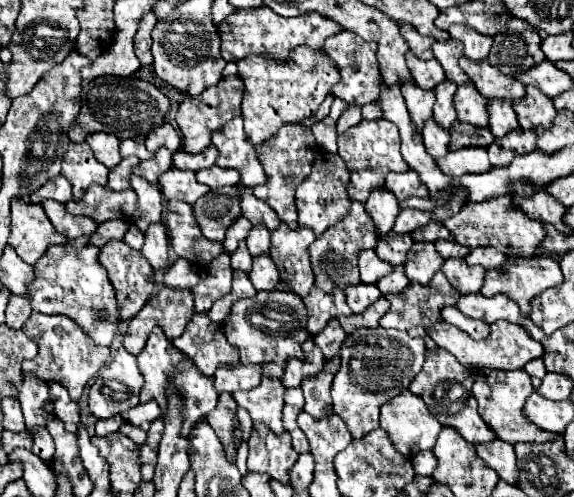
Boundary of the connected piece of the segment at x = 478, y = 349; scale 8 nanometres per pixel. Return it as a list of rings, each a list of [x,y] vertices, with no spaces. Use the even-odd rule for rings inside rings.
[[[440,321],[432,327],[426,329],[428,337],[438,345],[448,349],[462,365],[470,365],[470,367],[478,367],[478,369],[504,369],[504,371],[512,371],[512,369],[522,369],[528,361],[542,357],[544,347],[534,341],[524,329],[520,329],[520,325],[512,325],[508,321],[496,321],[490,325],[490,337],[484,341],[474,341],[472,337],[468,337],[468,333],[464,333],[462,329],[452,327],[446,321]]]

